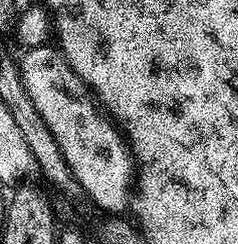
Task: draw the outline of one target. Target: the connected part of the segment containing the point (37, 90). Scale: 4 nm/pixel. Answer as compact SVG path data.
M45 45L29 47L24 54L18 61L22 85L30 101L34 101L38 117L42 117L50 133L54 133L54 141L58 141L70 173L78 177L78 185L86 189L101 212L112 217L123 216L128 202L134 199L134 156L121 128L102 110L92 88L74 73L63 51Z

